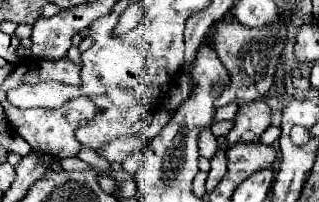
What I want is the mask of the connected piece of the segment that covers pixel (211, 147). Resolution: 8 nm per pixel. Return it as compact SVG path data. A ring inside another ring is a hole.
M202 128L202 132L200 132L200 150L202 150L200 156L208 158L208 160L212 160L216 156L216 136L212 136L210 128ZM206 148L208 148L208 152L206 152Z

